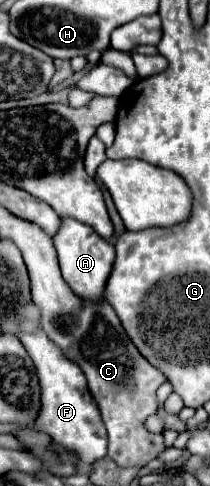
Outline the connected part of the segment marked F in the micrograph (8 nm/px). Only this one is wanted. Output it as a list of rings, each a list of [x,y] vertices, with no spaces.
[[[41,328],[35,334],[21,332],[17,336],[33,358],[41,384],[41,412],[35,420],[35,428],[47,432],[59,446],[67,452],[75,452],[81,460],[87,460],[87,464],[95,464],[107,454],[107,430],[103,428],[99,408],[87,390],[87,380],[81,368],[67,360]]]

